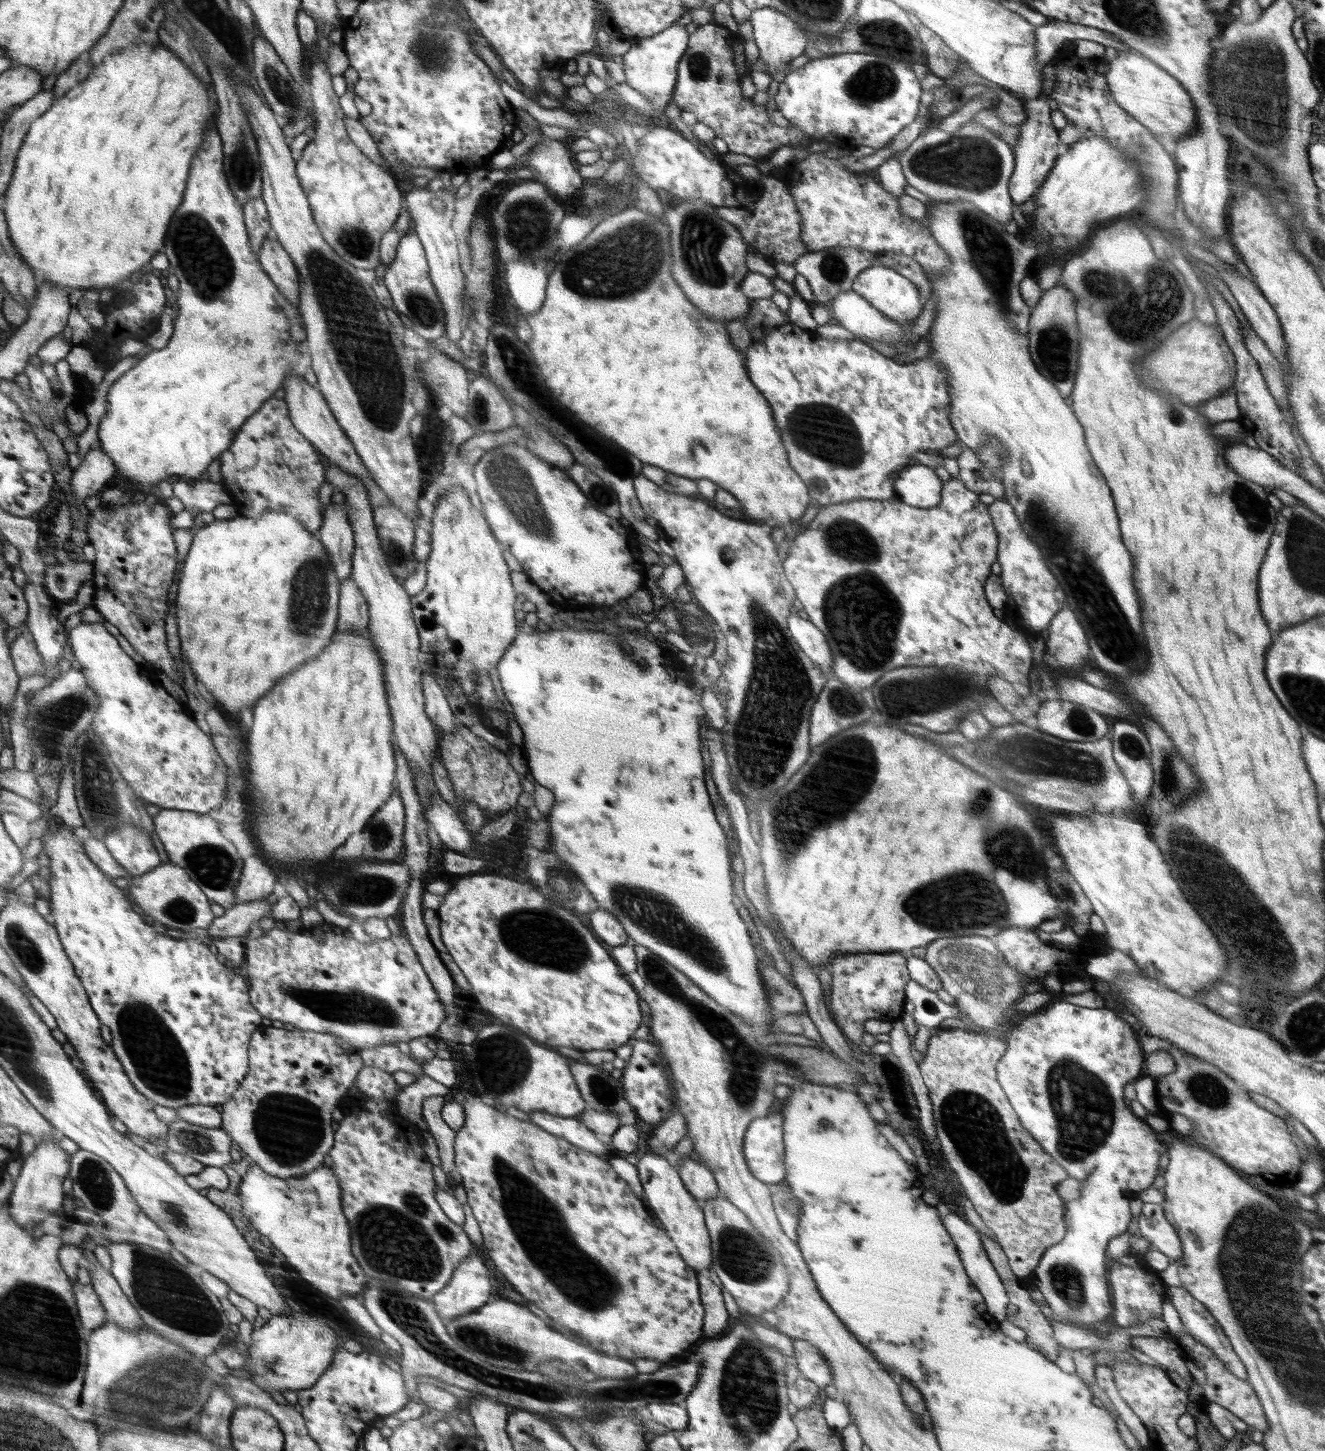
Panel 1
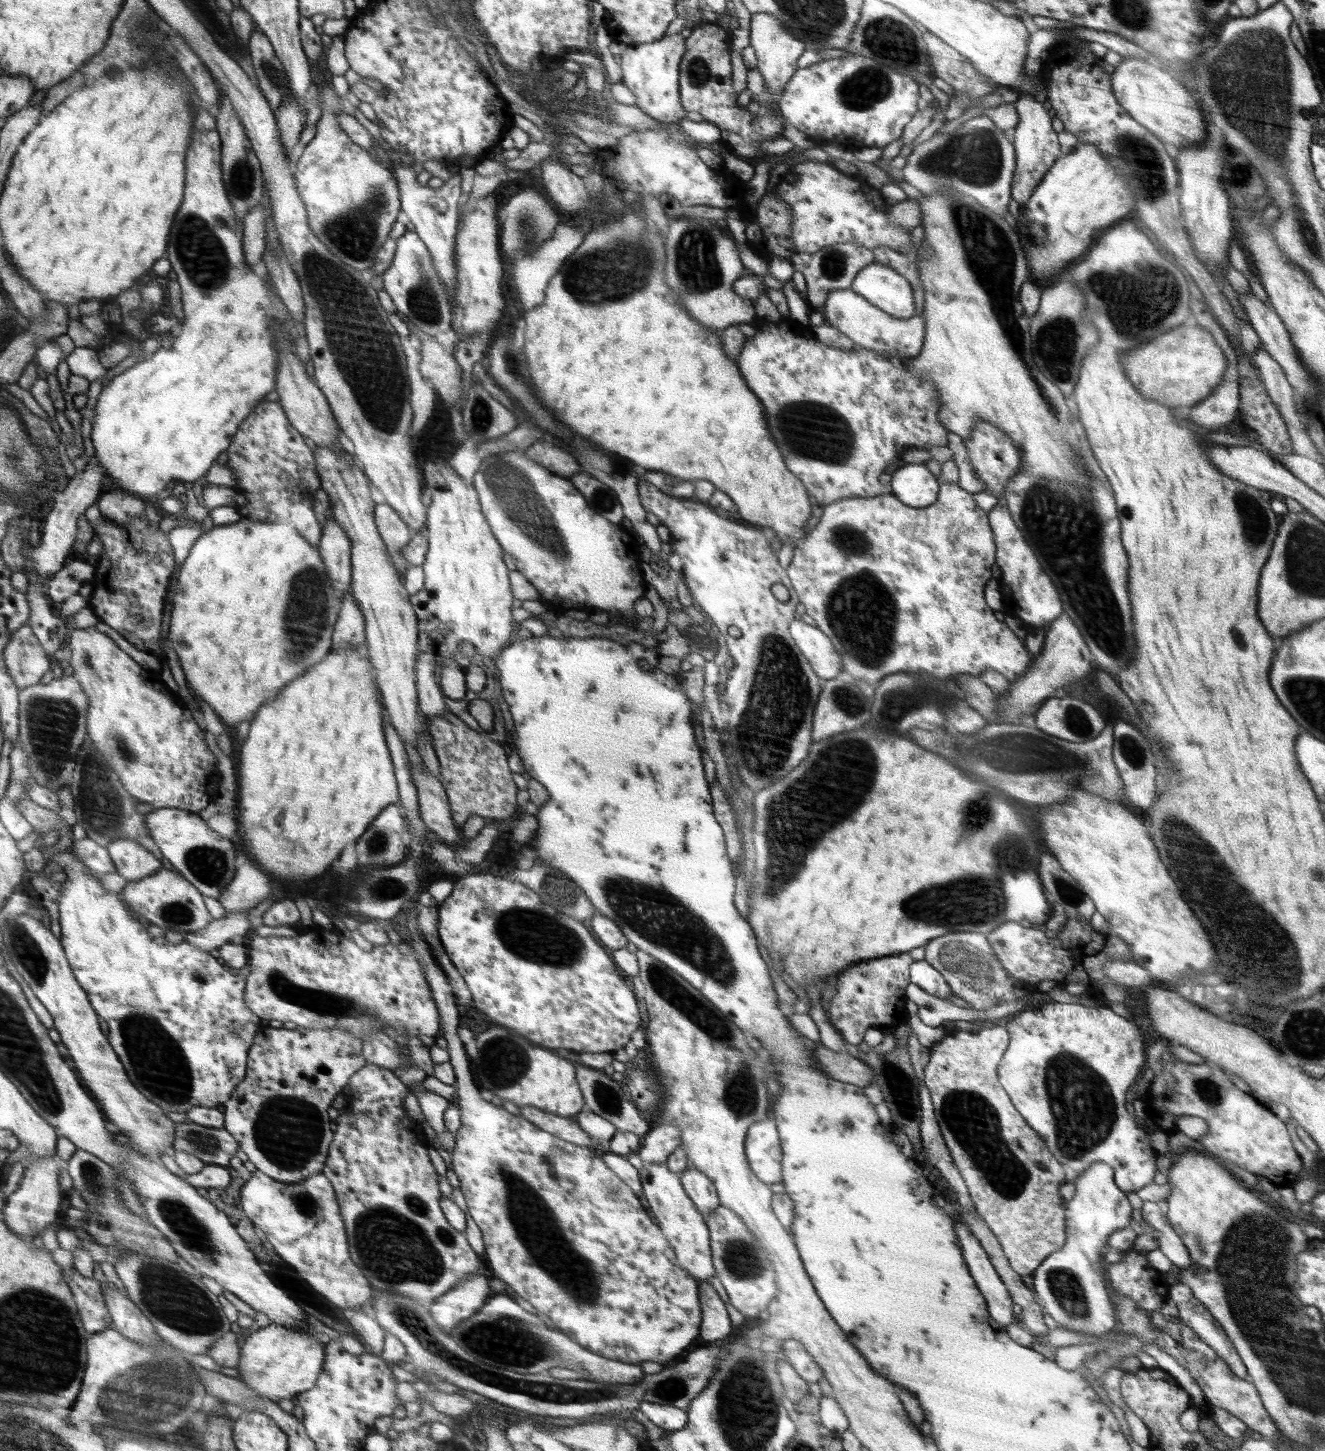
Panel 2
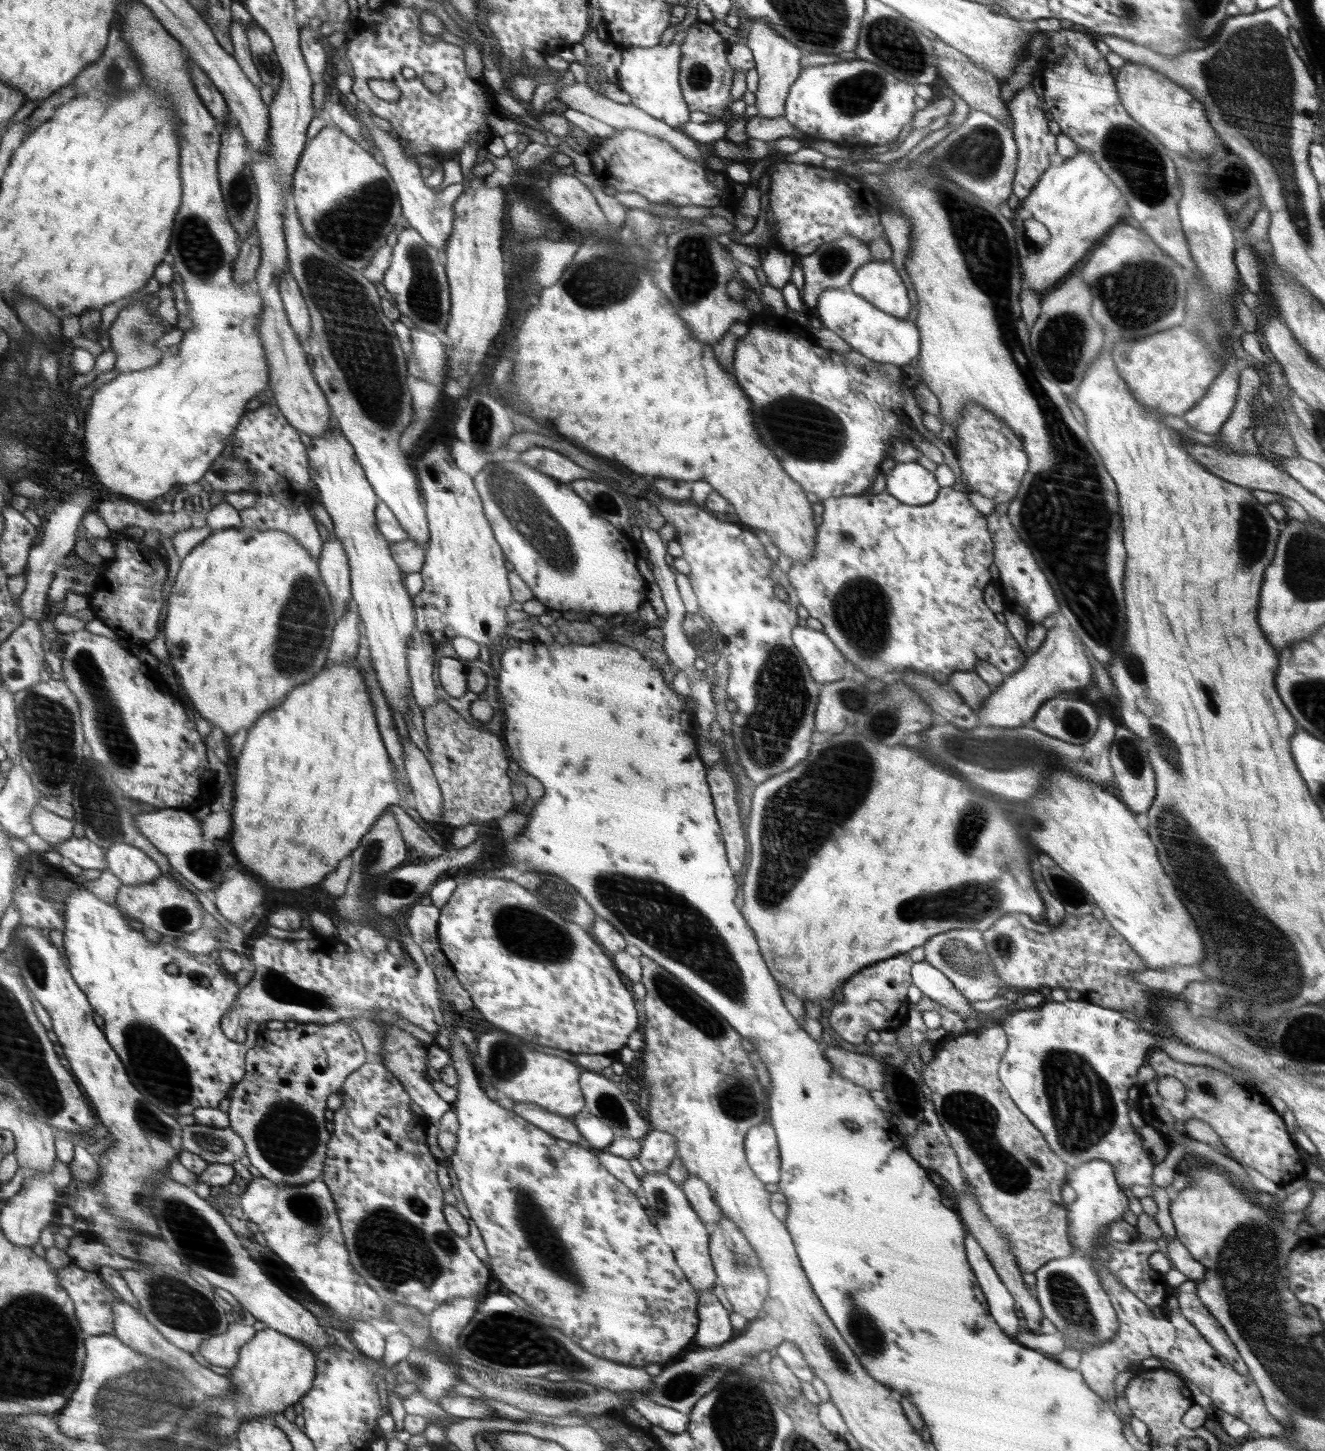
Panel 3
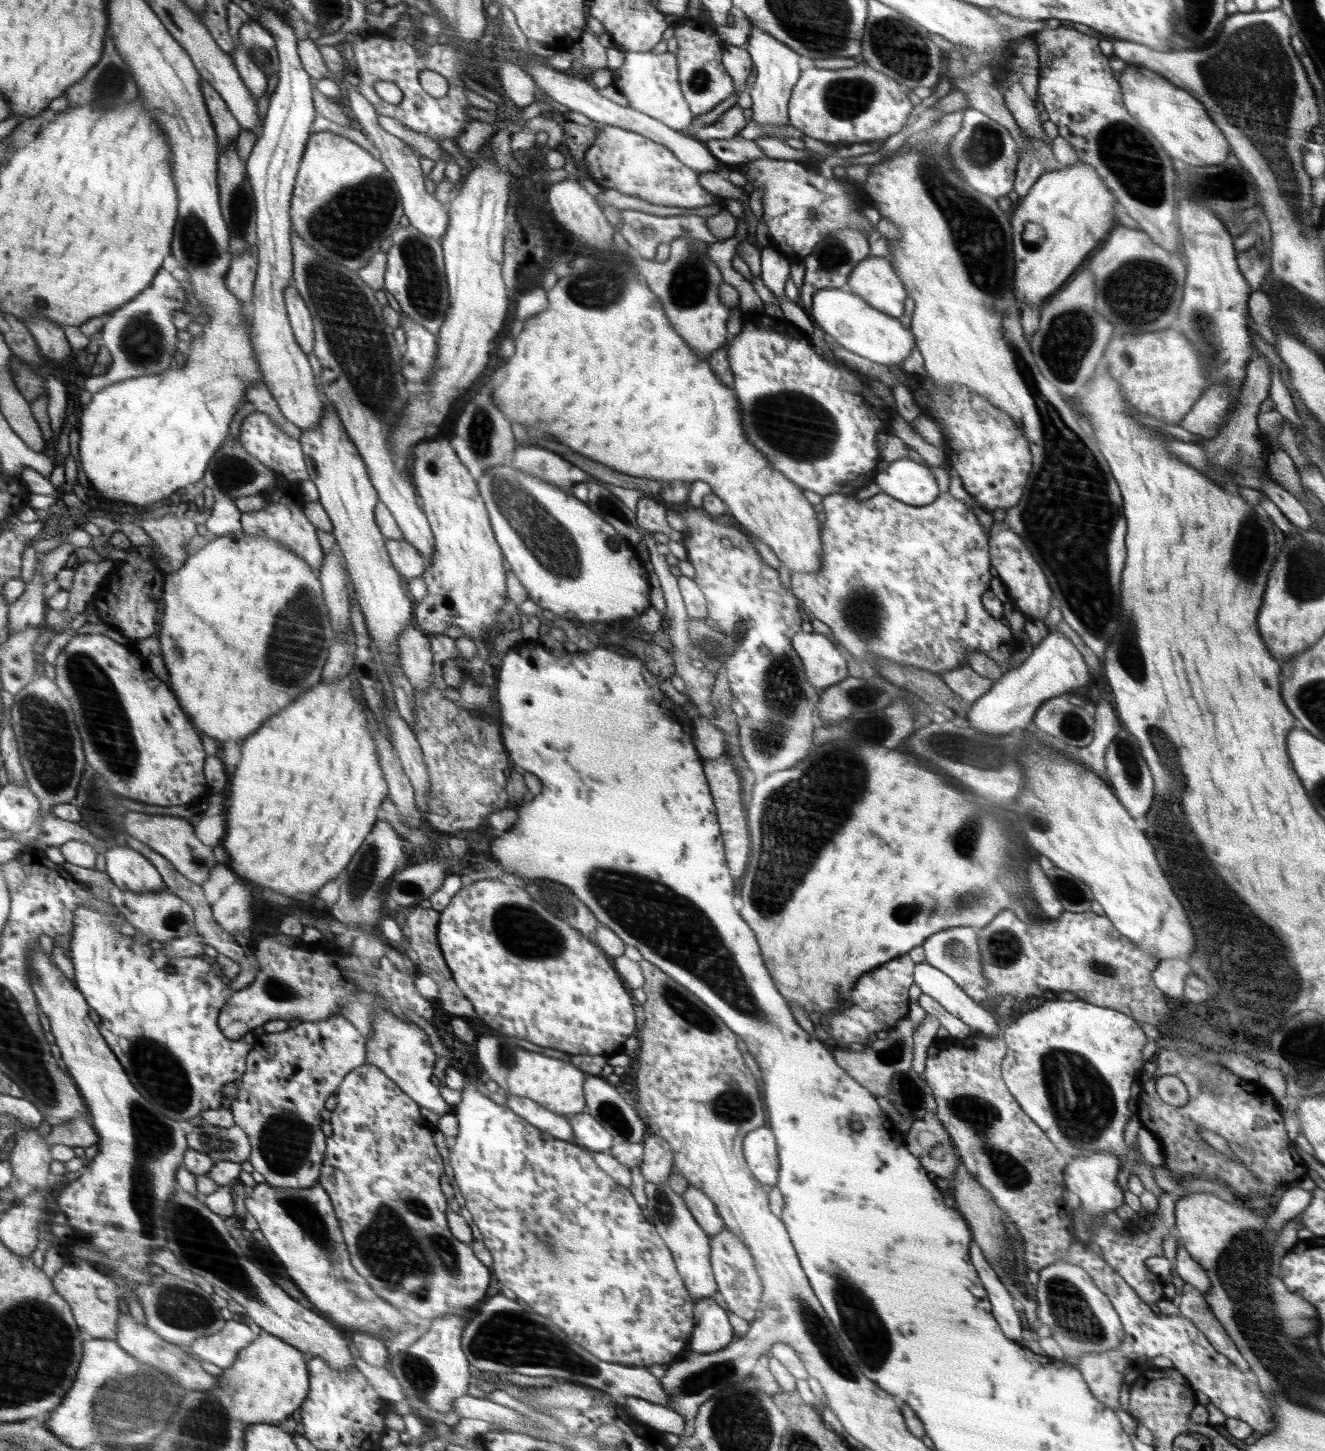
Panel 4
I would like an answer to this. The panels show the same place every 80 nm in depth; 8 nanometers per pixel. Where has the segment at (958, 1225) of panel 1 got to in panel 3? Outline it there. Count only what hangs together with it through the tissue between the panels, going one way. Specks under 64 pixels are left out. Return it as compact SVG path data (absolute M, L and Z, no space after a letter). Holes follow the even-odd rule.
M970 1233L966 1234L966 1254L968 1254L968 1262L980 1282L984 1294L988 1298L994 1320L1008 1336L1015 1336L1017 1330L1020 1329L1018 1317L1016 1317L1017 1310L1014 1309L1015 1300L1009 1294L1006 1285L1000 1280L998 1273L992 1268L992 1264L988 1262L978 1241Z

